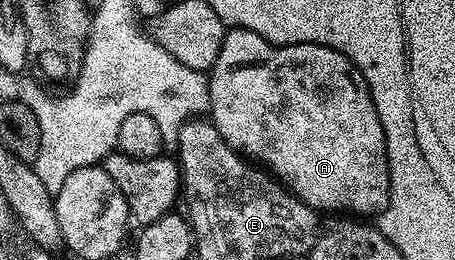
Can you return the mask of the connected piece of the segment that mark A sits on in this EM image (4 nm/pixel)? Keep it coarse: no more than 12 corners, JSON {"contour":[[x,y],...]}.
{"contour":[[232,27],[210,122],[303,203],[389,205],[365,77]]}

